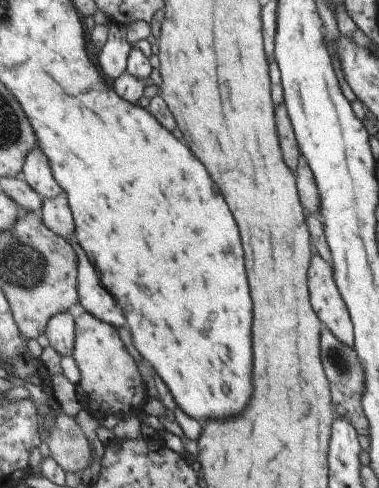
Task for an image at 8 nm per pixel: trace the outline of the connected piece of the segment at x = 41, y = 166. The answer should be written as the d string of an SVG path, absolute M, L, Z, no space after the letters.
M37 147L31 149L25 156L20 178L40 195L41 199L53 199L63 193L61 187L55 183L45 155Z

